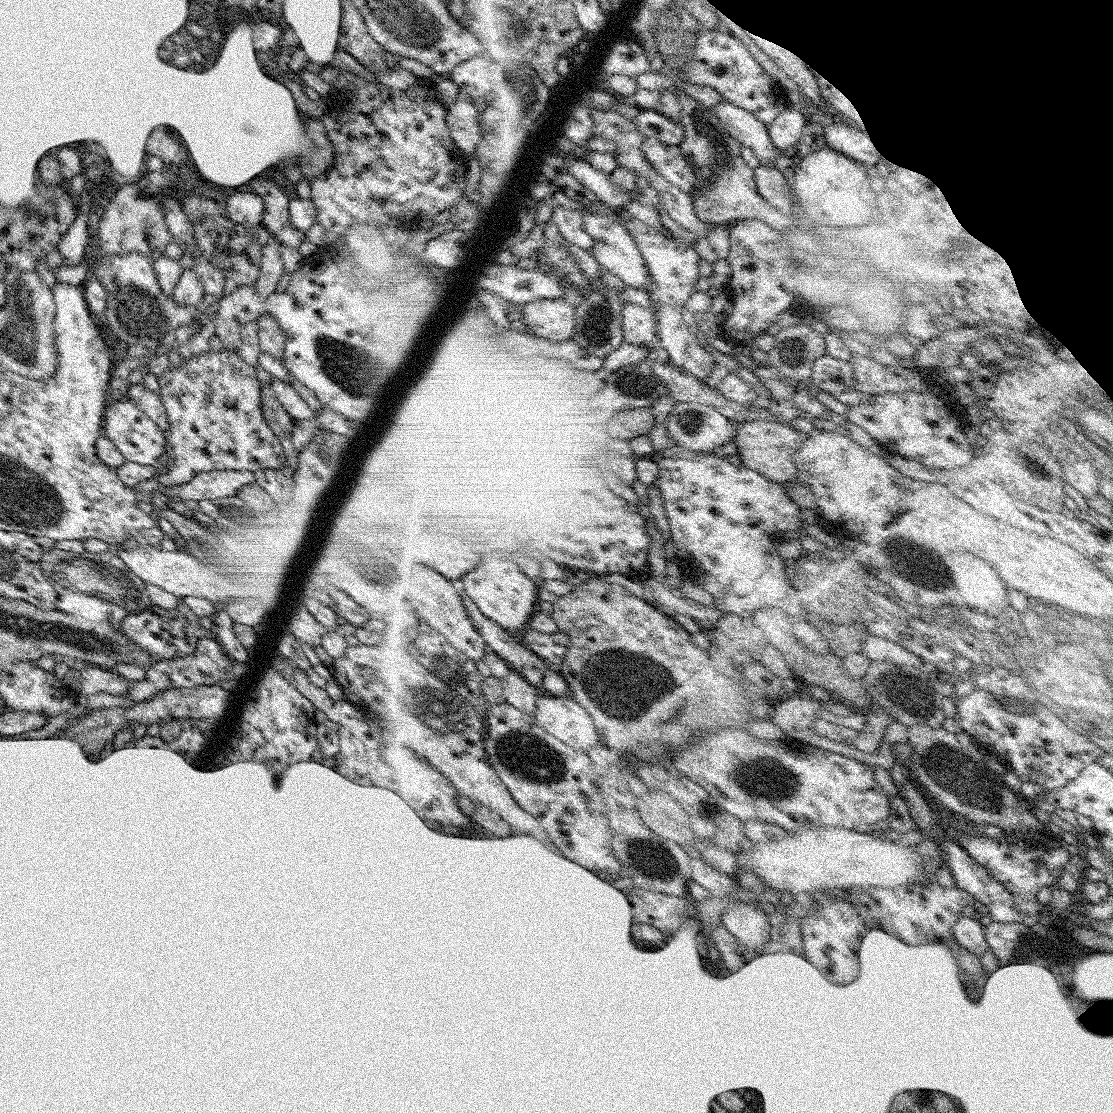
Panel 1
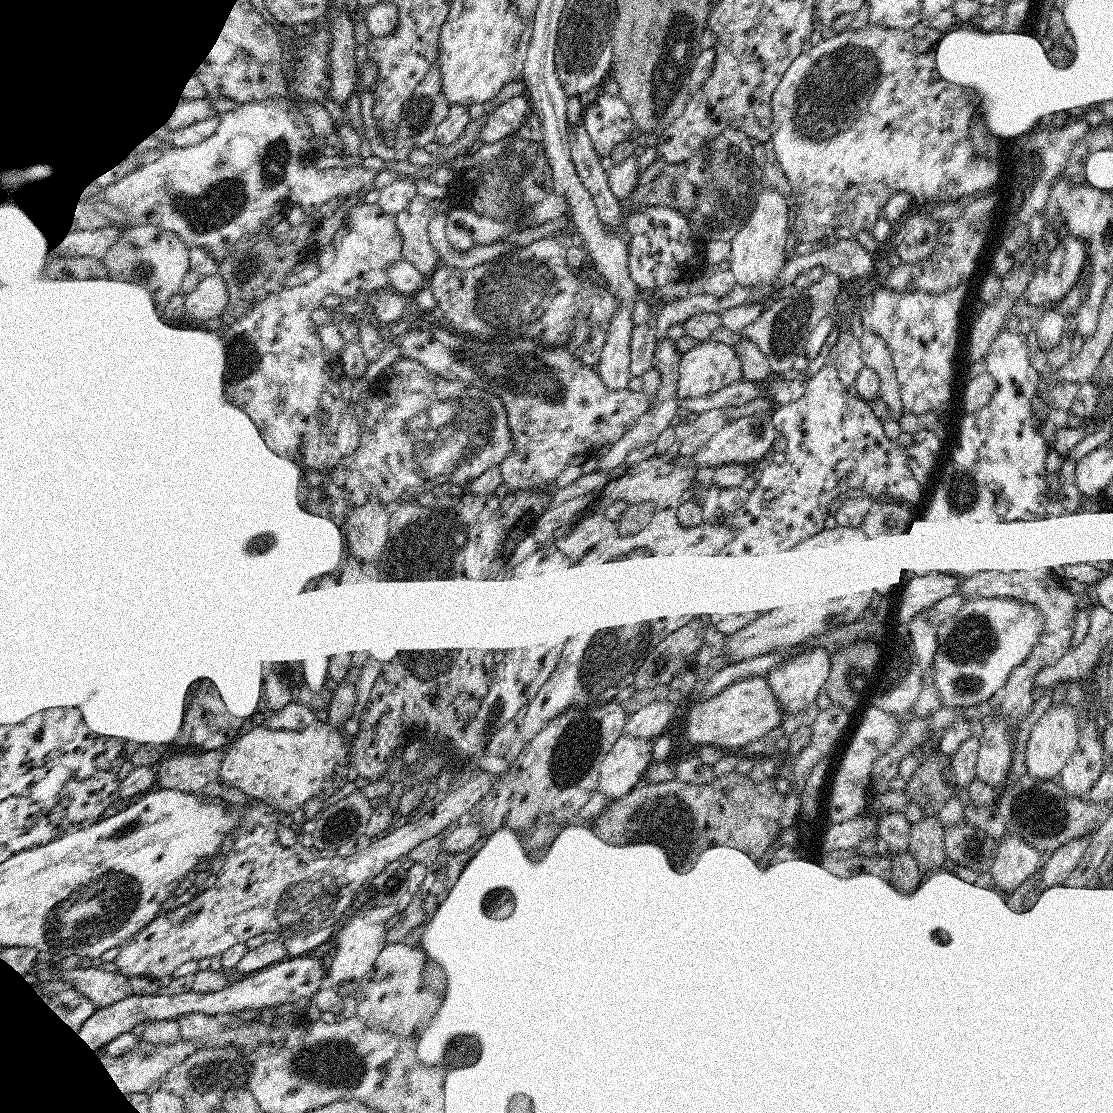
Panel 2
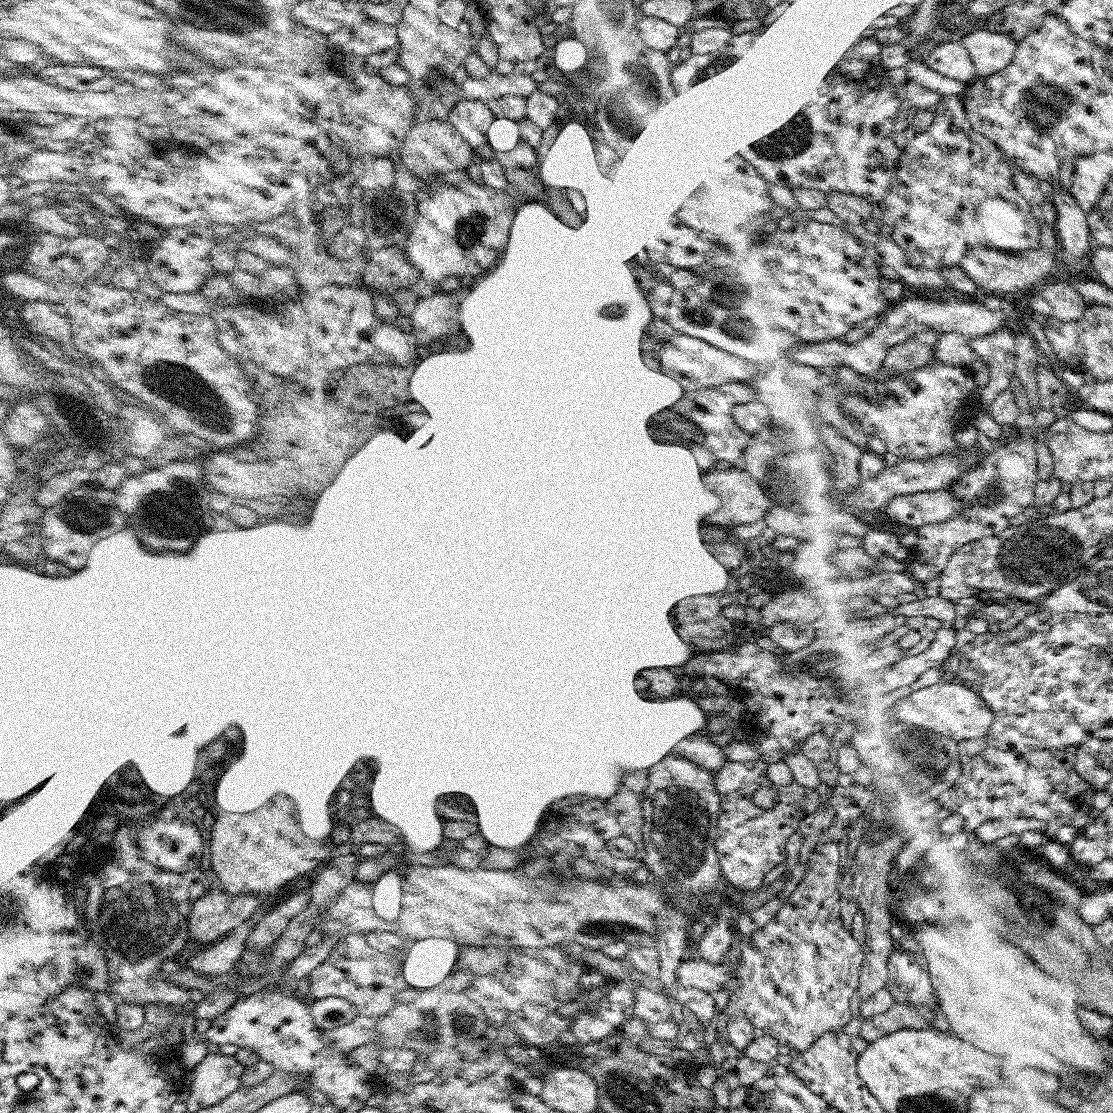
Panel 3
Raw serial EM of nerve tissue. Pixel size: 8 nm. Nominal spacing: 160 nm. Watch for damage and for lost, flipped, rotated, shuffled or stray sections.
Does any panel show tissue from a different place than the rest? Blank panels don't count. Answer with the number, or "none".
none

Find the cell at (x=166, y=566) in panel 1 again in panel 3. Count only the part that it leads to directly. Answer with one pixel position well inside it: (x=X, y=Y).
(x=949, y=707)

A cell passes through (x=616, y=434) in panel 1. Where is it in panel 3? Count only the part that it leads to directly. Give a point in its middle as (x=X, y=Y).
(x=524, y=185)

